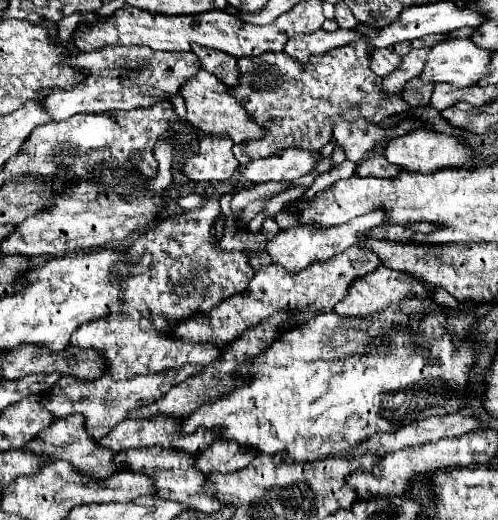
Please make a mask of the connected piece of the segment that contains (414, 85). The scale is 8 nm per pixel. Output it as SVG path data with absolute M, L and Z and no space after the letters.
M411 78L403 92L401 92L401 98L411 106L411 108L417 108L417 106L427 106L429 104L429 98L431 98L431 90L433 86L429 82L423 82L421 78Z

